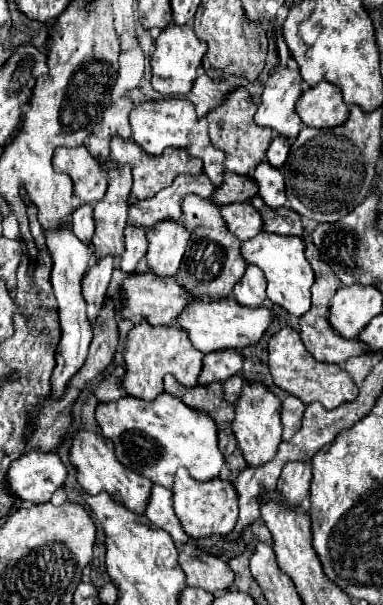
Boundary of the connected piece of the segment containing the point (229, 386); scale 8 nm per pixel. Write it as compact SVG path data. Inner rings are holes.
M236 374L236 376L232 376L230 380L226 380L226 382L224 382L224 398L226 398L228 402L236 404L236 402L240 400L240 392L242 392L244 384L246 384L246 380L244 380L242 374Z

